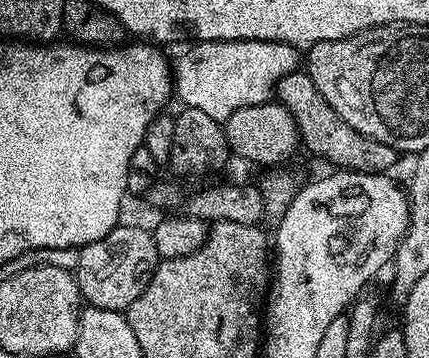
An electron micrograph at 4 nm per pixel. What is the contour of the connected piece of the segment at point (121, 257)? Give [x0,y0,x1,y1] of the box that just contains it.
[74,222,160,312]

